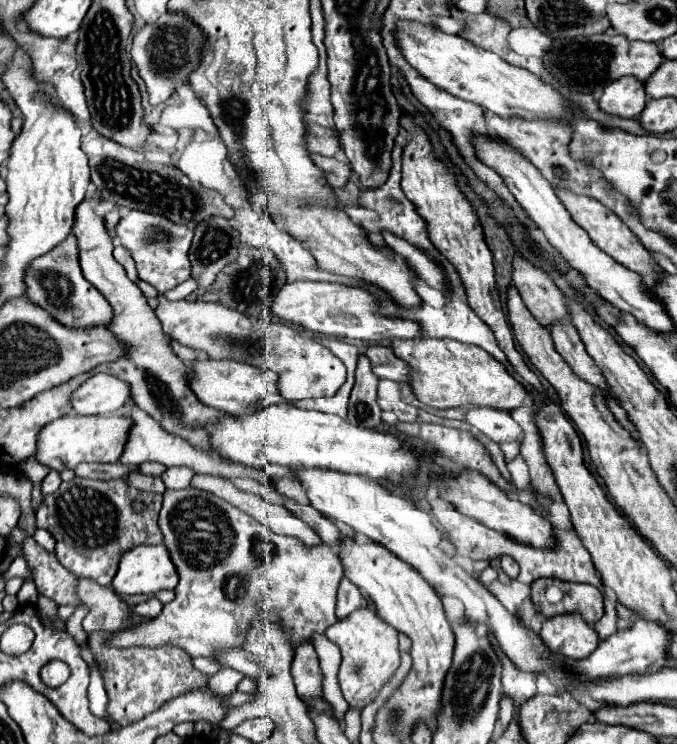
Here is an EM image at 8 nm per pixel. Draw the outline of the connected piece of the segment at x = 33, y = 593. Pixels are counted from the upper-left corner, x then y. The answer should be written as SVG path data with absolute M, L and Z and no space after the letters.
M23 582L19 594L17 594L17 600L19 604L35 604L37 602L37 590L35 590L35 584L27 584Z

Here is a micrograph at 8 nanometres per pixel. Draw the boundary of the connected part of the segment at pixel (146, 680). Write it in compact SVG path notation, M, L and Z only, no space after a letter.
M91 632L89 646L103 664L103 680L109 694L109 714L121 724L133 724L143 716L159 710L169 700L193 690L205 690L209 678L201 674L187 652L171 652L171 648L109 648L105 646L107 632Z

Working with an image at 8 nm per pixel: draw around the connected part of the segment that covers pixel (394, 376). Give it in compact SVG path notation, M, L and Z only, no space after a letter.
M369 346L365 354L371 360L373 374L379 378L389 378L395 382L411 382L411 366L405 360L399 360L391 348L385 346Z

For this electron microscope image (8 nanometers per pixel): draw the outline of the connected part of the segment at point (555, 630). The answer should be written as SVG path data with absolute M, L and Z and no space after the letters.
M579 614L547 618L539 636L549 650L571 660L583 660L599 646L597 632Z

